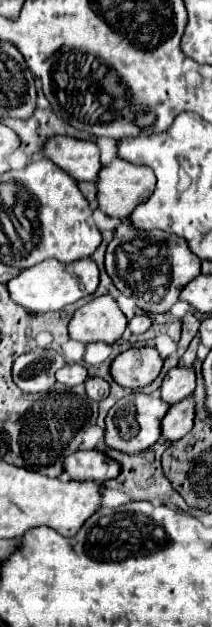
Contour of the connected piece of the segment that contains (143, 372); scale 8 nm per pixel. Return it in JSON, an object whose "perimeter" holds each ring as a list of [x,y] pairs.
{"perimeter":[[[132,348],[112,360],[110,376],[122,388],[144,388],[156,380],[162,358],[156,348]]]}

